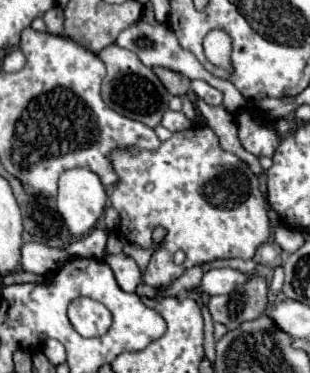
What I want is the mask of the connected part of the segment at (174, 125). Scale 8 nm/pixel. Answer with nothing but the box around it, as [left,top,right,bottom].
[162,111,192,131]

